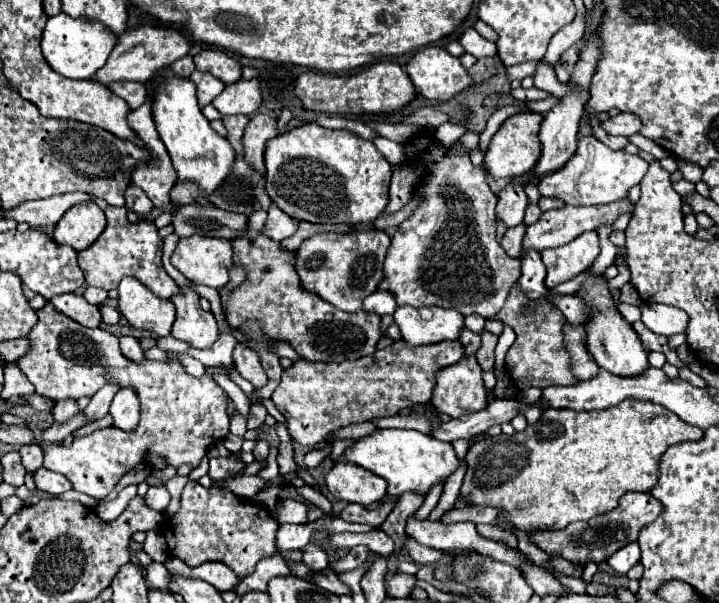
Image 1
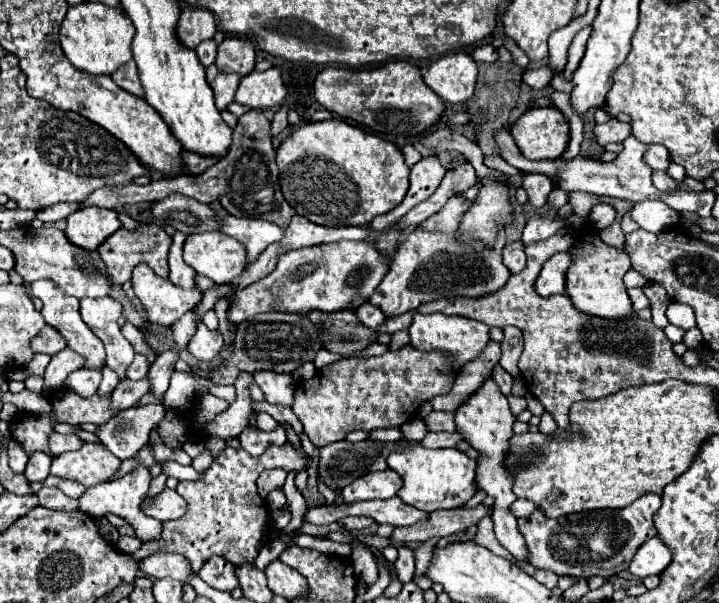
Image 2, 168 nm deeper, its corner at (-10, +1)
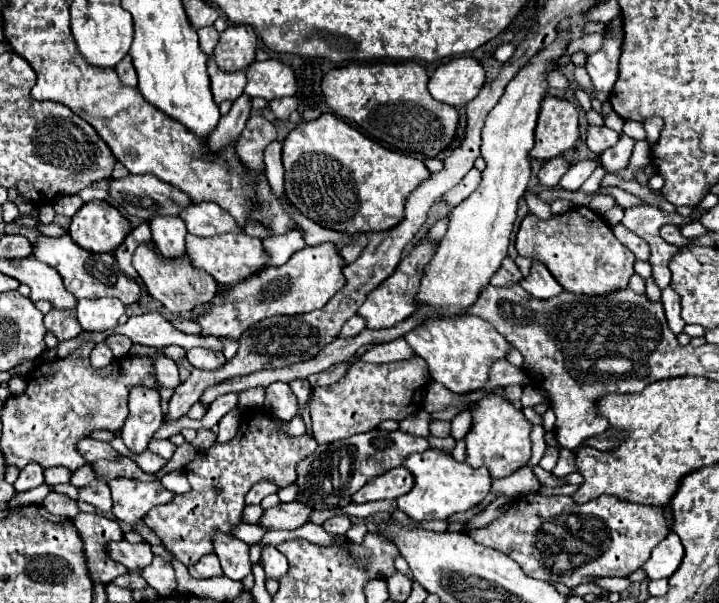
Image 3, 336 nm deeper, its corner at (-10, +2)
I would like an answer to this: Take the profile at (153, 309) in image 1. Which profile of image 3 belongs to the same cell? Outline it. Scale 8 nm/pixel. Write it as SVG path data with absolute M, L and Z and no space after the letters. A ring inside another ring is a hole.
M140 244L132 256L132 266L136 268L136 272L140 274L148 294L152 298L156 298L158 302L162 302L172 314L184 314L194 310L198 304L206 304L214 298L216 294L216 280L208 274L202 272L198 268L194 268L190 264L188 258L180 258L180 260L166 260L162 262L156 252L152 250L150 244Z

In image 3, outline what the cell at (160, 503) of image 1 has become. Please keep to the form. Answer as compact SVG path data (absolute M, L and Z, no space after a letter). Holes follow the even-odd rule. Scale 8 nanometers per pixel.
M182 470L166 474L166 476L162 478L162 484L164 484L168 490L172 490L174 494L184 494L184 492L188 492L188 490L190 490L190 484L188 484L186 474L184 474Z

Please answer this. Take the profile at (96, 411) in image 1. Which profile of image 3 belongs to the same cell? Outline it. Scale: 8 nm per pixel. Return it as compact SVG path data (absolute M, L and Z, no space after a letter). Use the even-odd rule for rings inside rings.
M94 298L78 302L78 322L84 330L104 332L118 326L118 318L126 312L126 306L118 298Z

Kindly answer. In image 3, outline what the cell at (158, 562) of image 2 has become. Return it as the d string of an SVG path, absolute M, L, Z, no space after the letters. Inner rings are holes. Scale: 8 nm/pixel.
M126 540L112 542L112 544L108 544L108 554L112 560L122 562L130 572L138 572L138 570L146 568L146 564L150 564L150 560L154 560L154 552L148 542L142 542L142 544L128 544Z

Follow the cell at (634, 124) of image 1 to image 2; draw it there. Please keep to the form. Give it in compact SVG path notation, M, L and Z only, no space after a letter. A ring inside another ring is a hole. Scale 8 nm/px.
M612 119L604 125L596 125L594 127L594 137L598 145L608 145L608 143L620 143L630 135L630 125L628 123L620 123L618 119Z

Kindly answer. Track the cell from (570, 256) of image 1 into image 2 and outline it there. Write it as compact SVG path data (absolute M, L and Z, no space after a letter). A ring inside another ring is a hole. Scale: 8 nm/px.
M570 253L552 255L544 263L544 267L542 267L542 271L534 283L536 293L542 297L564 293L566 291L566 287L564 287L566 285L566 269L570 267L570 261L572 261Z

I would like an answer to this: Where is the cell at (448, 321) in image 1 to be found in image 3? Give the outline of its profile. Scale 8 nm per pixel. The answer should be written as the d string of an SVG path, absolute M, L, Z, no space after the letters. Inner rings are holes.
M446 316L430 318L426 324L420 324L408 332L406 342L416 352L416 356L428 362L432 380L444 384L452 392L474 392L480 390L488 378L492 360L504 358L508 342L500 332L496 332L486 320L476 316Z

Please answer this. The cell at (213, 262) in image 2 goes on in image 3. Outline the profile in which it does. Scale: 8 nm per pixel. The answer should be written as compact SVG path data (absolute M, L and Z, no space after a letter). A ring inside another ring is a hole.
M236 232L220 234L214 238L200 238L194 234L186 234L186 256L194 262L194 268L206 270L220 284L236 284L252 276L254 272L264 268L268 258L260 238L252 238L248 234L236 234Z

